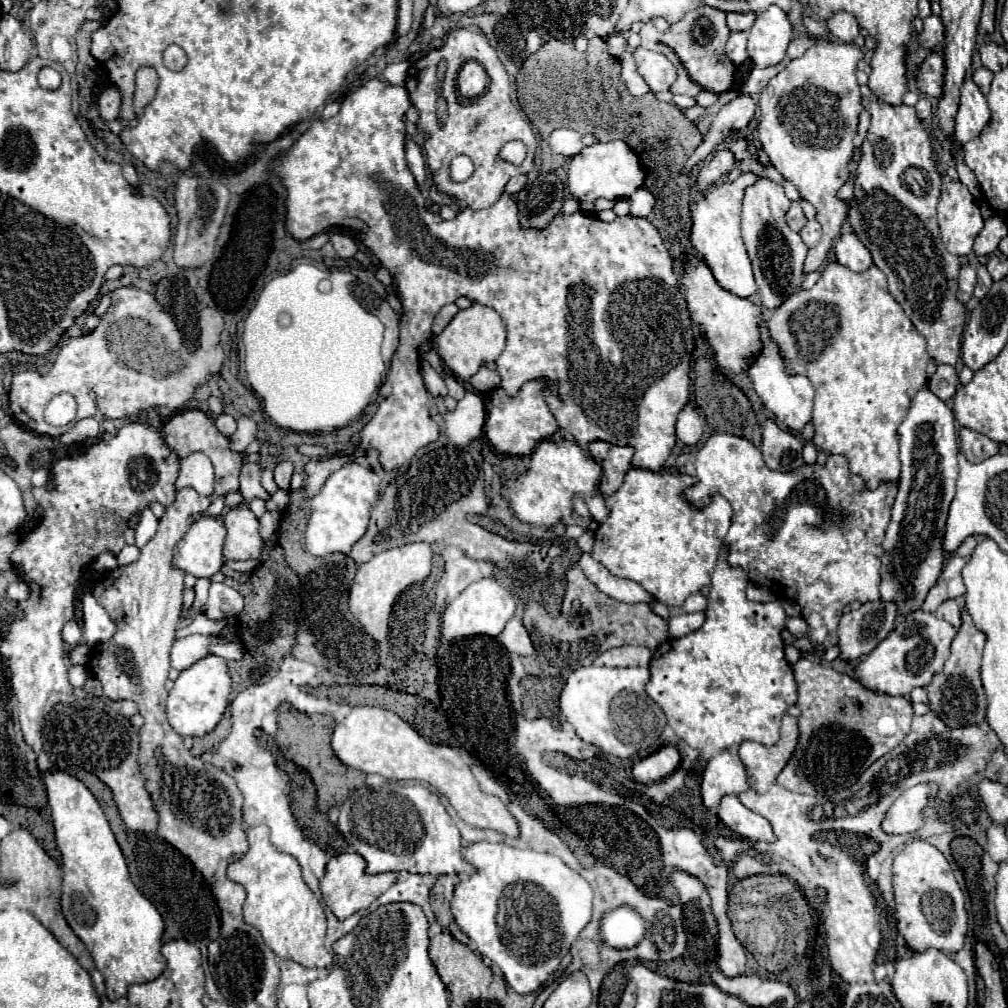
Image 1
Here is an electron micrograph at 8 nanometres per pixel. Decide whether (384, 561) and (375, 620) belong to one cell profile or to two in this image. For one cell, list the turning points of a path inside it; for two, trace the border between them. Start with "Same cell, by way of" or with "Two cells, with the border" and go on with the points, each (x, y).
Same cell, by way of (387, 591)

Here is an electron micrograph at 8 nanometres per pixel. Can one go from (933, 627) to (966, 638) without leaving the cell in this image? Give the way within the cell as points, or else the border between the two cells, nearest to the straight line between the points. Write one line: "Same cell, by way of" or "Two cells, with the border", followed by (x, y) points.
Two cells, with the border (926, 687), (933, 680), (935, 674), (942, 672), (945, 662), (949, 659), (950, 647), (957, 635), (958, 629)

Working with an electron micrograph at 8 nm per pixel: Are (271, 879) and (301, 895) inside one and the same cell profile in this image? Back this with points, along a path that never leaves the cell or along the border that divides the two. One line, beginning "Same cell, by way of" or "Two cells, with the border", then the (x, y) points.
Same cell, by way of (283, 889)

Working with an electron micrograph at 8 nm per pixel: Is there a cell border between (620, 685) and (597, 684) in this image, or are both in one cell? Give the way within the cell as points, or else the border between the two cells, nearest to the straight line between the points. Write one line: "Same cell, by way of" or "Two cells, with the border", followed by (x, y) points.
Same cell, by way of (608, 687)

